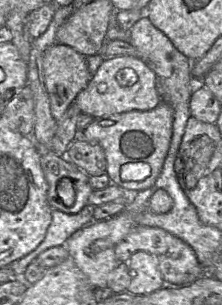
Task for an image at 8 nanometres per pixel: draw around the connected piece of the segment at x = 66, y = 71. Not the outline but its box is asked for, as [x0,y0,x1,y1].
[42,43,91,121]

